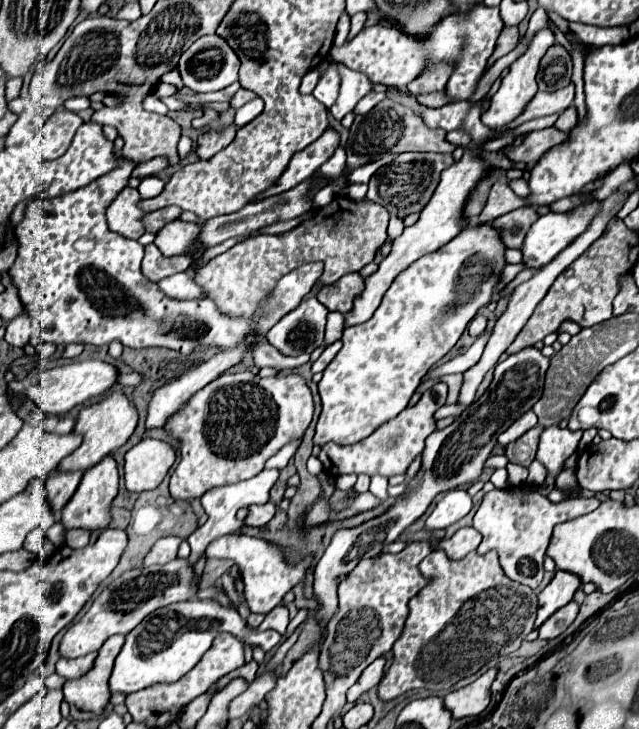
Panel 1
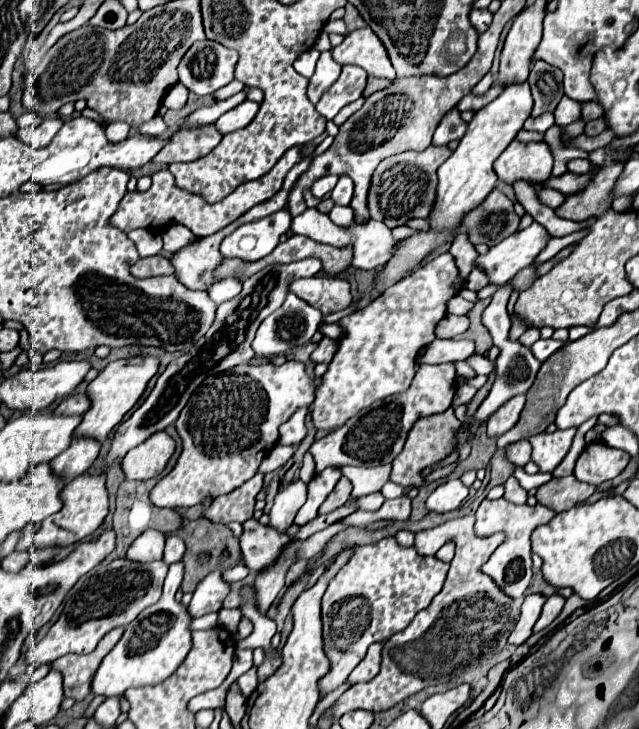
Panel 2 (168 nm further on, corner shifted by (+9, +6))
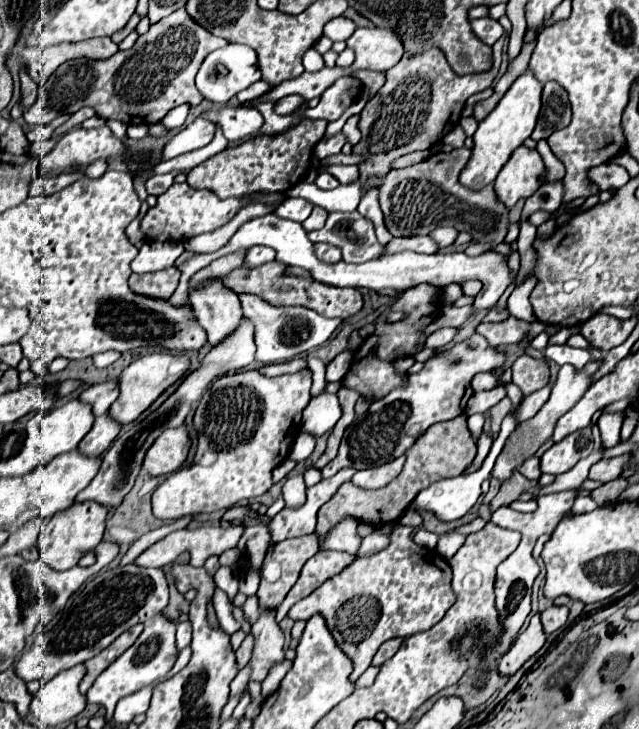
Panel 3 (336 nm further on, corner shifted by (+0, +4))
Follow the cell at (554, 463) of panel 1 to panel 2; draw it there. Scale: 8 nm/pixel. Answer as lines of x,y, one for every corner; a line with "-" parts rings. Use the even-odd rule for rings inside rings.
556,429
554,433
540,433
534,435
534,439
530,439
532,443
532,461
540,467
542,473
552,473
560,461
566,457
572,439
576,435
576,429
566,429
560,431

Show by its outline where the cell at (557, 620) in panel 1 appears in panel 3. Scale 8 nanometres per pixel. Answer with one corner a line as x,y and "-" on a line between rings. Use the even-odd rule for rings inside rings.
553,605
553,607
545,609
545,611
541,613
541,621
543,621
543,629
545,629
545,633
549,635
549,633
557,631
559,627
563,627
565,621
567,621
567,615
569,615
569,609
567,609
565,605
561,605
561,607

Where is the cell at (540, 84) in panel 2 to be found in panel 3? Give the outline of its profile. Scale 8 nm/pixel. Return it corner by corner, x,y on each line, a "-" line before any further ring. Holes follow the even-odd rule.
545,83
543,85
543,107
537,121
537,127
533,131
533,139
547,139
553,131
567,127
571,121
571,105
567,99
567,91
557,83

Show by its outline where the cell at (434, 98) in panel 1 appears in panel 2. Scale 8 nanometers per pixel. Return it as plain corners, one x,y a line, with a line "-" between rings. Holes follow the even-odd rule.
368,77
368,85
366,85
366,89
362,91
362,97
368,97
368,95
372,95
374,91
378,91
378,89
382,89
382,87
386,87
386,85
390,85
390,81
388,81
388,79

